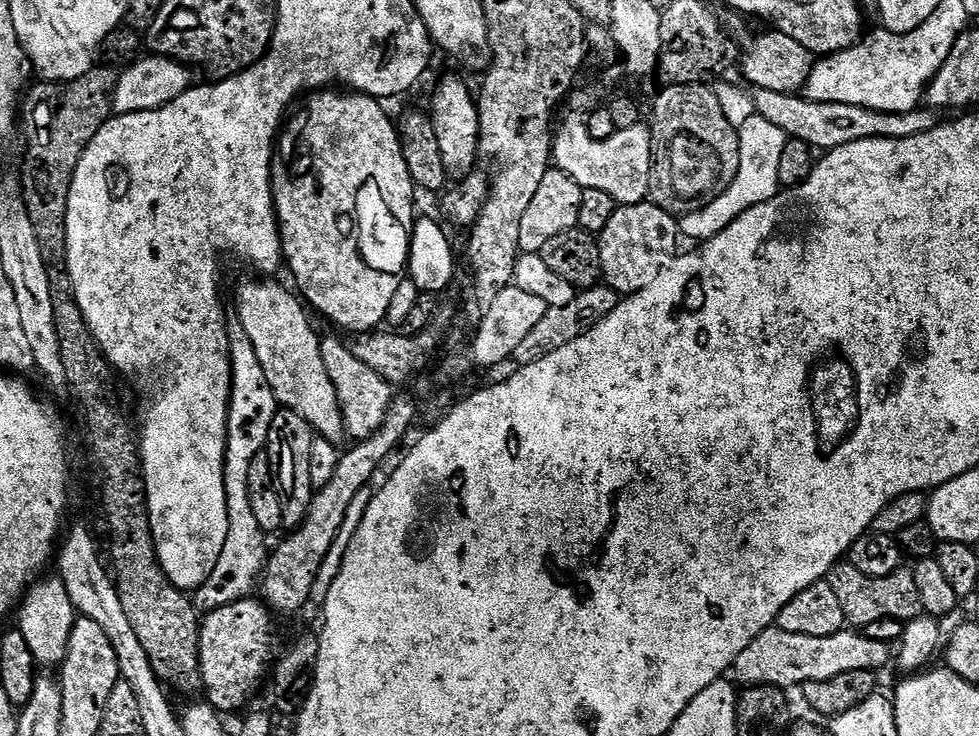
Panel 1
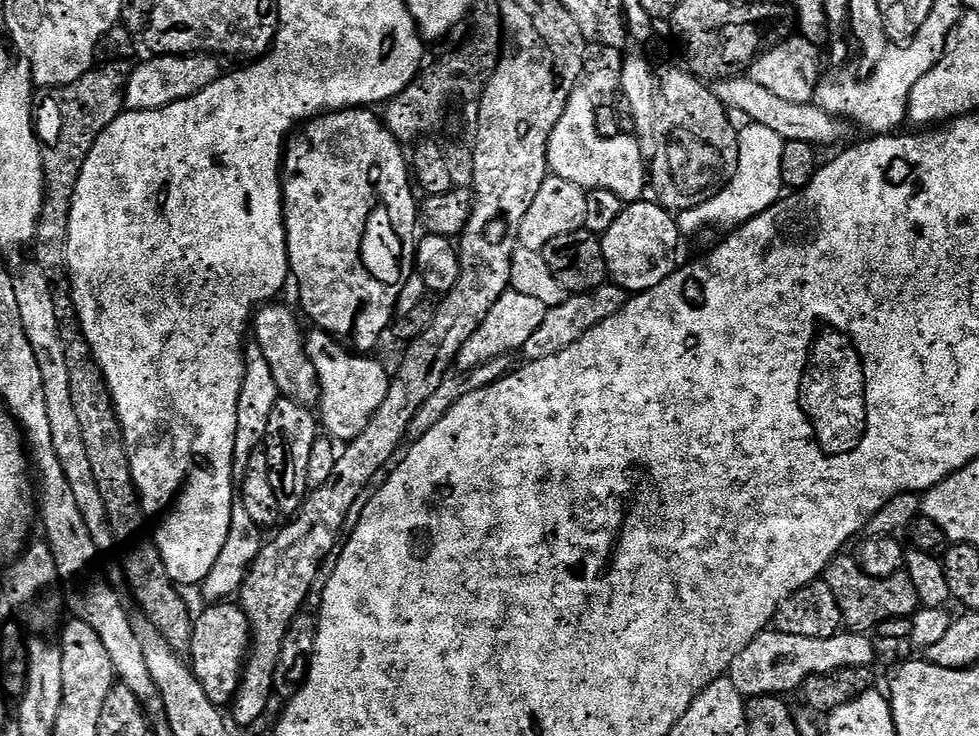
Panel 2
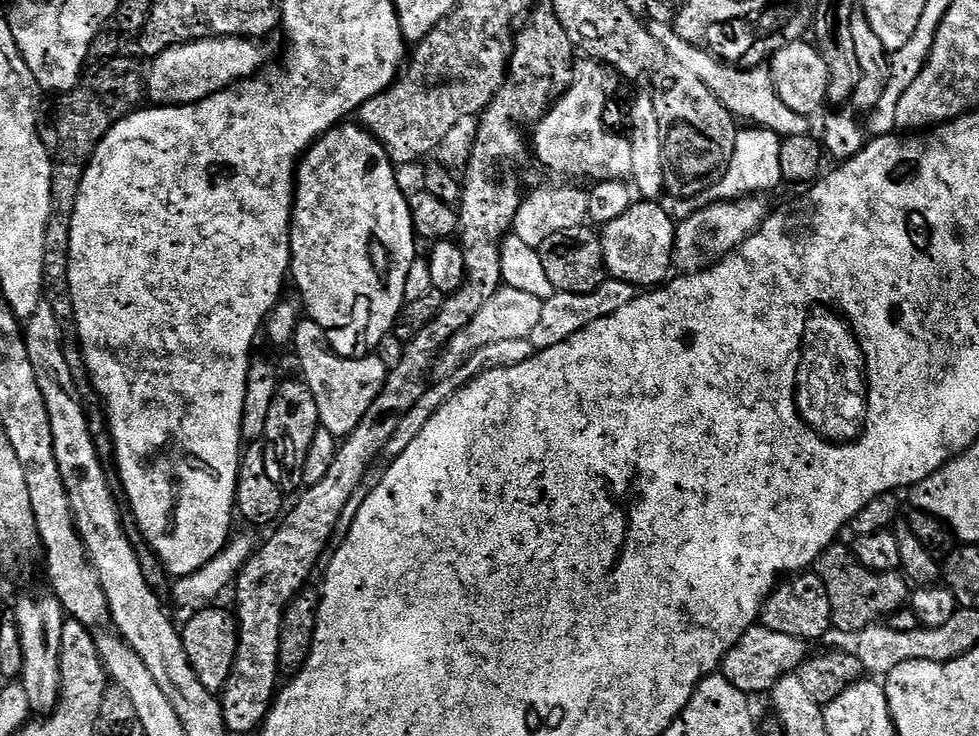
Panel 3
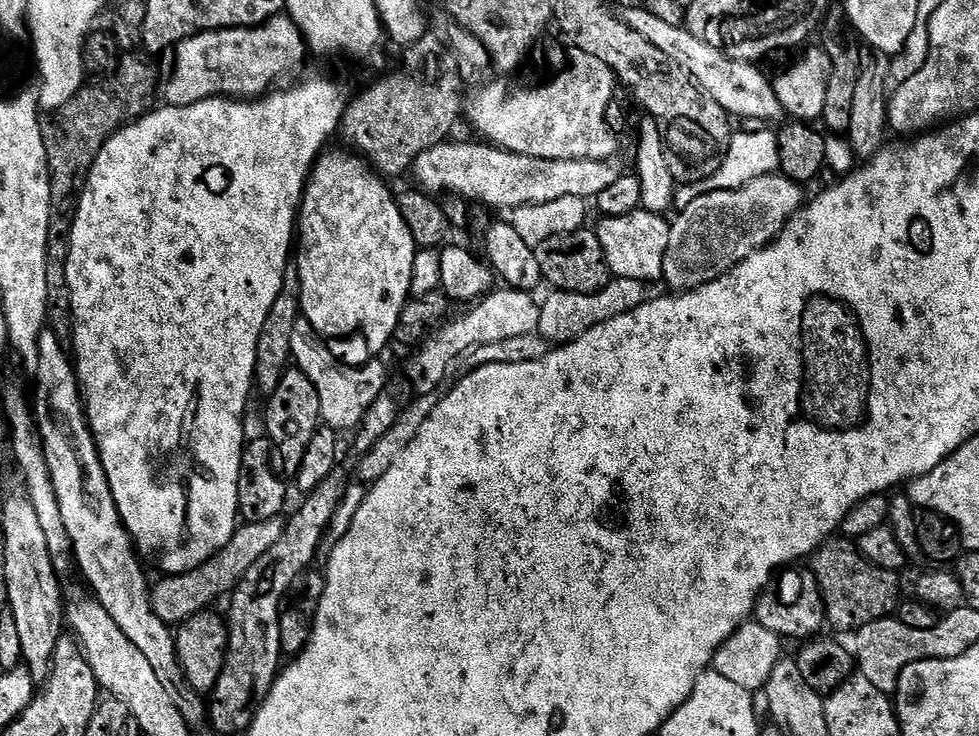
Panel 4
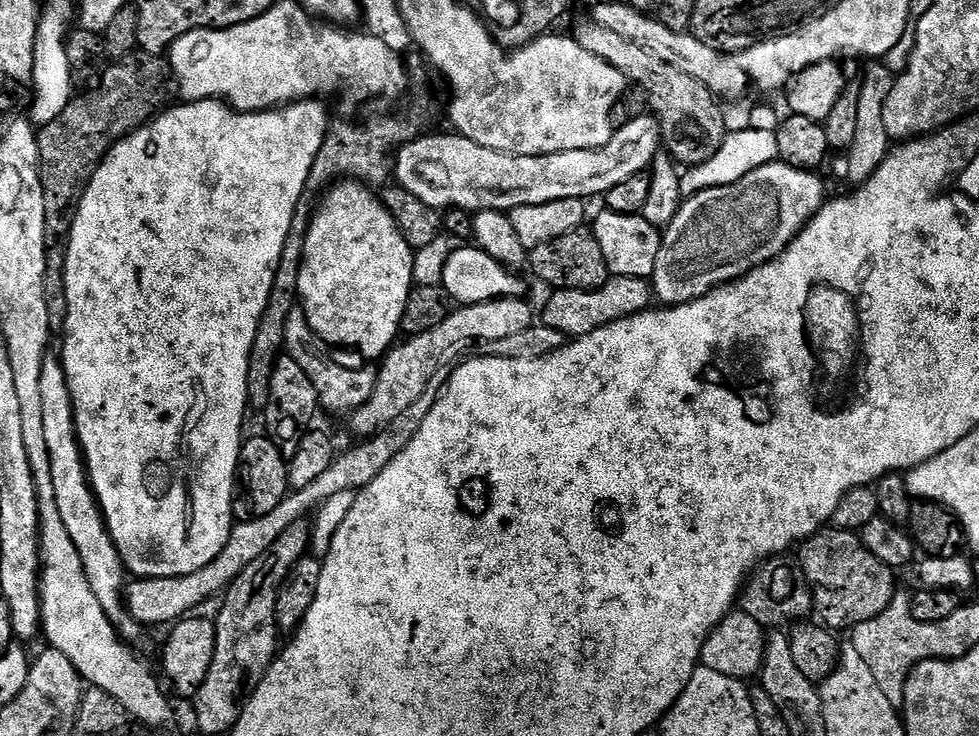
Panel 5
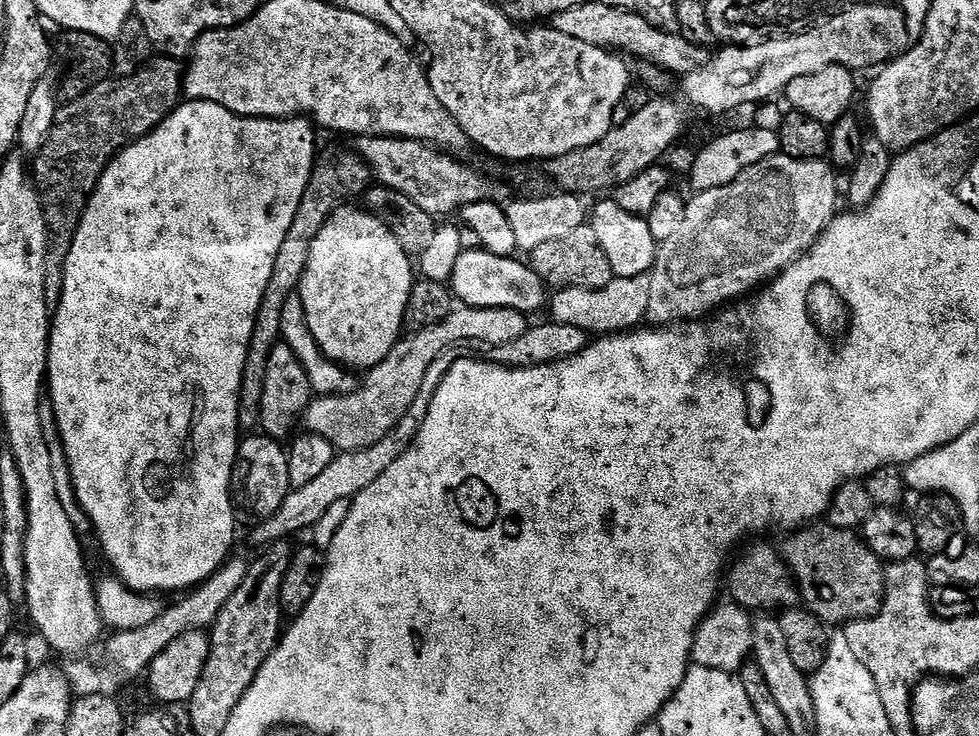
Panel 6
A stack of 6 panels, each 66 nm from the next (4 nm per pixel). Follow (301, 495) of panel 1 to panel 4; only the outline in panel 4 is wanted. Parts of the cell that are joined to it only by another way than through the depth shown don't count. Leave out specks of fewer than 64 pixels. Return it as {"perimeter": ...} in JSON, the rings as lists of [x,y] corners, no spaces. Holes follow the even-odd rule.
{"perimeter":[[[292,366],[281,374],[278,390],[271,392],[267,400],[264,428],[268,431],[266,438],[272,444],[272,465],[281,478],[295,478],[302,466],[306,446],[310,446],[310,438],[314,438],[316,429],[322,424],[318,390],[314,390],[314,382],[310,382],[300,368]]]}

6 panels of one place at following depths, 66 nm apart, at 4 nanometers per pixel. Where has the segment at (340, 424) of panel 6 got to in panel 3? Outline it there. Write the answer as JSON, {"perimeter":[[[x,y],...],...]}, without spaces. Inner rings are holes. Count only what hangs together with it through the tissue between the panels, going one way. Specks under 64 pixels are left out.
{"perimeter":[[[501,286],[494,294],[494,298],[490,298],[490,302],[486,302],[486,306],[482,306],[482,310],[474,318],[474,322],[470,322],[470,326],[460,330],[444,347],[439,360],[436,361],[435,375],[440,378],[453,376],[458,370],[458,366],[467,362],[470,354],[474,354],[480,348],[498,342],[507,342],[509,338],[529,339],[534,330],[534,325],[538,323],[542,314],[543,305],[544,301],[533,298],[523,290]]]}

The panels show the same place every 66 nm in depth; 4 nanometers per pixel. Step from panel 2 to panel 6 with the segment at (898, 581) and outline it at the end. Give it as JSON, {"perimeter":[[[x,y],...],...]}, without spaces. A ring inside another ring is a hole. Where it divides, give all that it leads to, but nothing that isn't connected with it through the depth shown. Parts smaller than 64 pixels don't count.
{"perimeter":[[[813,522],[799,530],[793,531],[792,536],[785,542],[782,547],[782,555],[789,568],[792,570],[792,577],[796,580],[796,586],[800,590],[800,598],[803,607],[807,608],[809,612],[814,615],[826,626],[843,626],[851,624],[854,620],[866,620],[876,615],[880,607],[884,604],[884,569],[886,567],[885,561],[879,560],[871,550],[864,545],[863,539],[853,530],[842,530],[836,528],[833,524],[827,522]]]}

